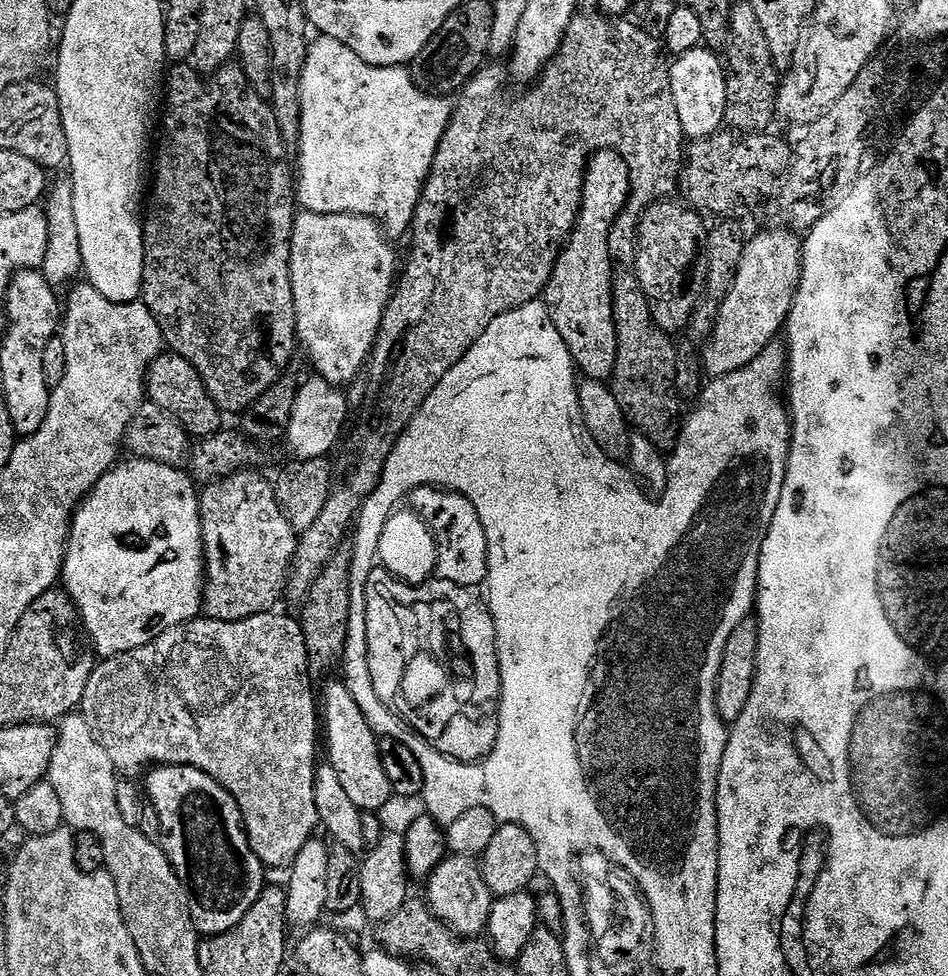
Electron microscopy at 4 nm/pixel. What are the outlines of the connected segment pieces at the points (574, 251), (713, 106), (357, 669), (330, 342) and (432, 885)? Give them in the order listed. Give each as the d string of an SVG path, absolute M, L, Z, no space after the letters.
M603 148L600 152L595 152L588 160L588 166L584 170L584 194L580 216L576 219L576 228L557 258L550 282L544 287L542 293L542 299L548 308L550 318L554 322L554 326L558 326L558 334L562 334L572 355L572 361L576 363L577 369L590 380L611 381L618 358L618 334L612 305L614 261L608 243L610 242L610 230L616 225L617 218L628 207L628 195L631 193L632 171L626 158L622 158L622 154L615 152L613 148Z
M706 46L694 48L677 57L669 67L672 101L678 107L683 132L691 141L703 141L718 134L725 123L728 105L727 71L715 51Z
M368 528L368 532L354 532L354 542L356 546L350 550L352 557L352 601L350 602L350 626L348 627L348 637L346 638L346 650L342 661L342 682L350 690L354 702L358 702L358 710L366 714L366 722L376 732L377 737L389 736L398 742L403 742L410 751L416 752L416 732L410 727L399 714L391 708L382 698L378 698L378 690L374 690L374 678L370 678L370 658L368 657L368 643L366 642L366 586L370 574L378 562L372 559L372 552L378 556L380 547L376 544L376 532Z
M301 211L292 226L292 289L296 307L296 338L301 349L308 351L315 375L337 386L345 386L360 371L365 371L384 312L398 283L398 264L393 241L380 223L369 216L350 214L314 214Z
M449 855L438 865L427 879L426 903L432 913L447 924L457 936L480 938L485 935L491 918L494 897L484 877L479 859L471 856Z

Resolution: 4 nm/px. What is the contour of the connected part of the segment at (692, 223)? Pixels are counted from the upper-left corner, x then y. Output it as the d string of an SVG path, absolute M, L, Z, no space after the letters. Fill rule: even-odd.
M671 199L652 204L639 217L636 239L636 263L634 271L646 298L650 302L650 314L662 331L669 334L683 333L692 321L697 302L708 287L708 242L709 229L704 229L704 220L699 211L683 203L672 204Z

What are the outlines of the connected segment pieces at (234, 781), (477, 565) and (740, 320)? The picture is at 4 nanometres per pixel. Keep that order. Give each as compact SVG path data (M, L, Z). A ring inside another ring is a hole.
M263 612L257 616L234 622L207 618L189 620L186 624L179 624L166 630L158 638L154 638L154 642L146 646L138 646L138 650L130 650L117 656L101 659L92 671L90 682L86 682L86 694L79 707L86 722L90 724L90 728L113 759L117 773L128 778L136 778L140 771L143 773L153 766L185 764L210 774L210 778L218 781L231 794L234 802L238 802L250 846L268 870L287 869L291 866L298 858L298 850L302 850L302 846L306 846L306 842L313 839L315 832L312 831L321 823L318 806L315 805L315 780L318 767L318 760L316 760L318 696L317 693L316 696L312 693L314 676L308 666L304 626L299 619L291 620L288 616L276 615L272 612Z
M419 488L408 499L410 508L428 524L428 529L436 537L439 560L435 575L441 580L449 580L463 588L475 589L488 579L488 539L478 510L466 498L447 488Z
M784 230L781 236L776 232L764 232L747 241L733 288L724 304L719 305L716 328L702 348L703 371L709 377L734 374L734 370L750 366L750 362L754 362L754 358L779 337L776 336L779 332L781 335L800 282L801 255L801 237L788 230Z

